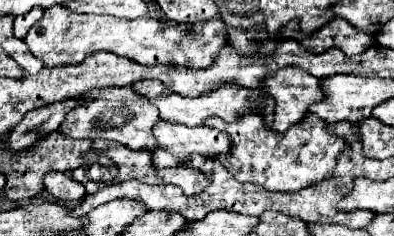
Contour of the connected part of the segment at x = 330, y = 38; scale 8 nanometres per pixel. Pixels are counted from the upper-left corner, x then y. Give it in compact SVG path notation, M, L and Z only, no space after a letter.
M335 18L329 26L317 30L317 46L313 46L311 52L321 54L329 48L339 48L347 56L355 56L365 52L373 42L375 42L373 34L363 34L343 18Z

